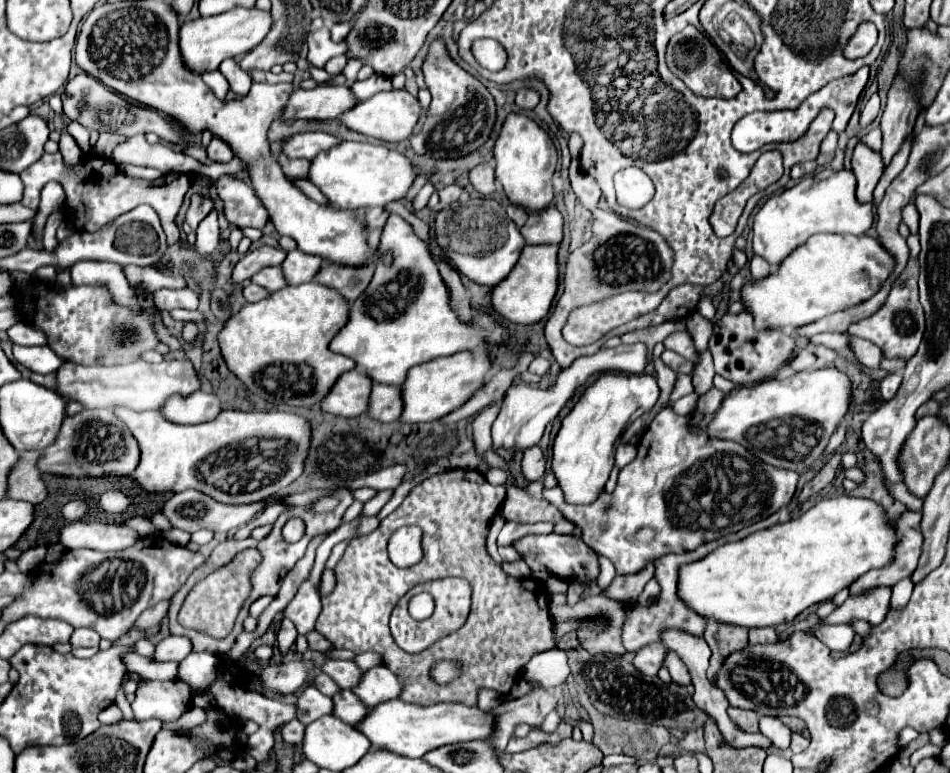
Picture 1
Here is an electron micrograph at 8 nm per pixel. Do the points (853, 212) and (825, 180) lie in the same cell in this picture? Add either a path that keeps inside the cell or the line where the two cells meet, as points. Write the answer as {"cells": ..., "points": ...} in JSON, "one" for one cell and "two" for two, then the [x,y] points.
{"cells":"one","points":[[838,194]]}

